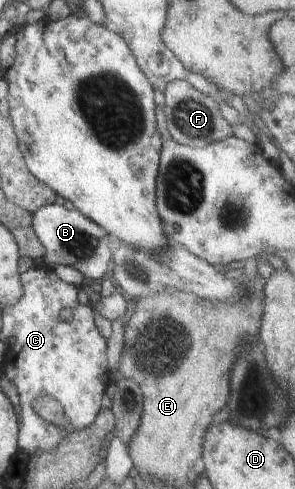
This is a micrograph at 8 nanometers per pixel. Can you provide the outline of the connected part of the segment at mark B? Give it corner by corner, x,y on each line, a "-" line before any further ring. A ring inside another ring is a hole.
59,204
45,205
33,212
33,231
45,247
45,266
51,270
55,265
69,266
91,282
95,279
101,281
110,269
113,252
111,237
77,209
67,209

